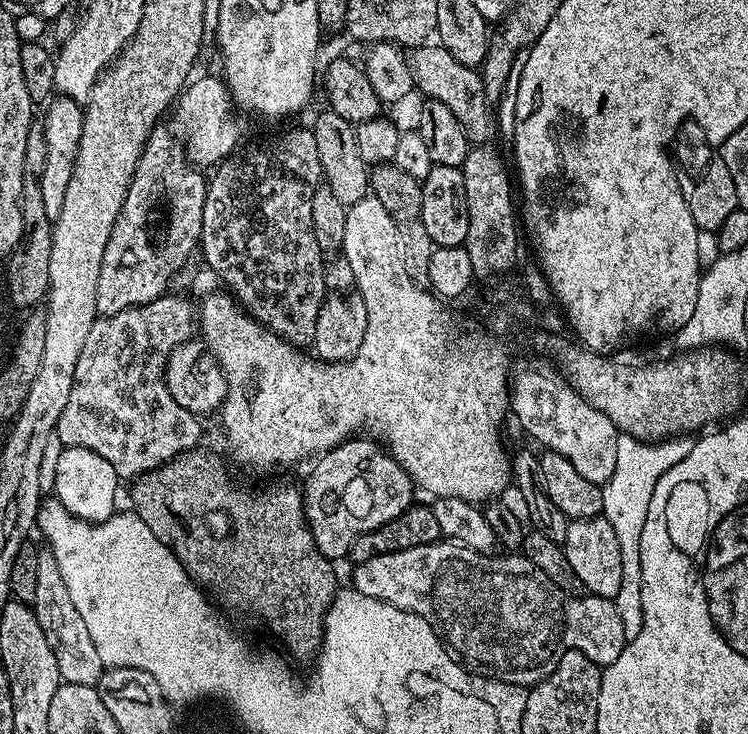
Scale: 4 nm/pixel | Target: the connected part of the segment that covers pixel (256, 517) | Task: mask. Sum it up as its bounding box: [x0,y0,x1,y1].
[134,446,338,661]

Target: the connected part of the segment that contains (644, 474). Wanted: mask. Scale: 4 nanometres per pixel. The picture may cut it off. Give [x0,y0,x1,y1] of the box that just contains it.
[602,434,693,637]

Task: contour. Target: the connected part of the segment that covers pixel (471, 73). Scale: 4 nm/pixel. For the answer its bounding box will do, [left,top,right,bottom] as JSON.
[408,42,496,146]

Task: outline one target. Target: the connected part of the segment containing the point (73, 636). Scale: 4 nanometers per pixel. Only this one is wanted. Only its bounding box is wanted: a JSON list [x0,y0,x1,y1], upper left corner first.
[30,550,106,686]

